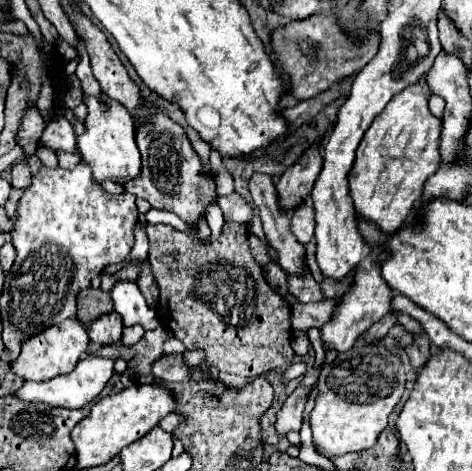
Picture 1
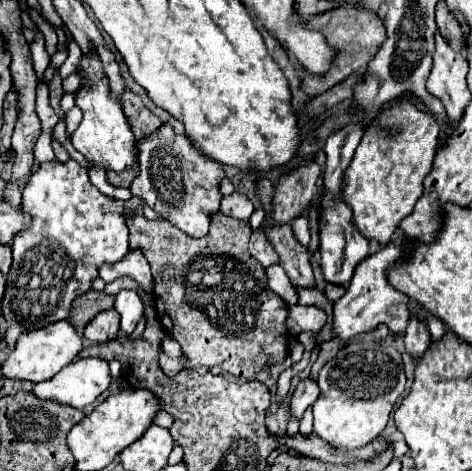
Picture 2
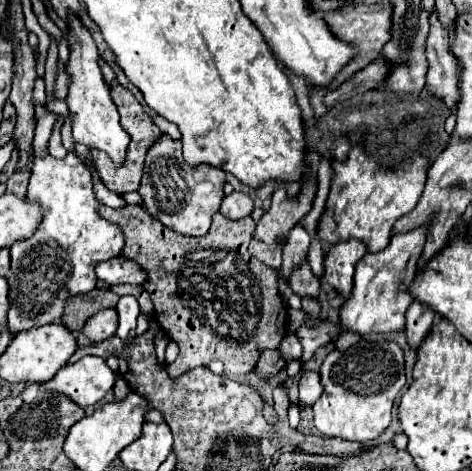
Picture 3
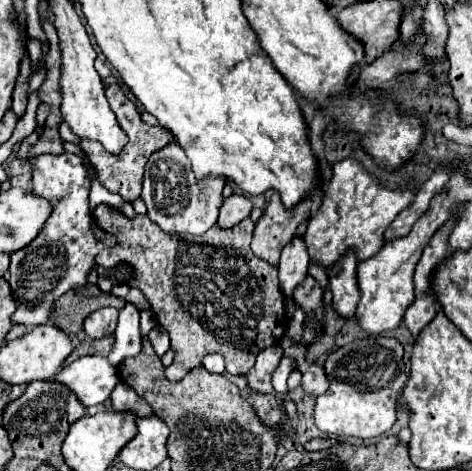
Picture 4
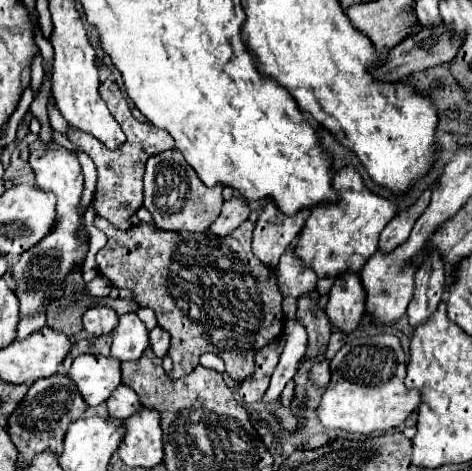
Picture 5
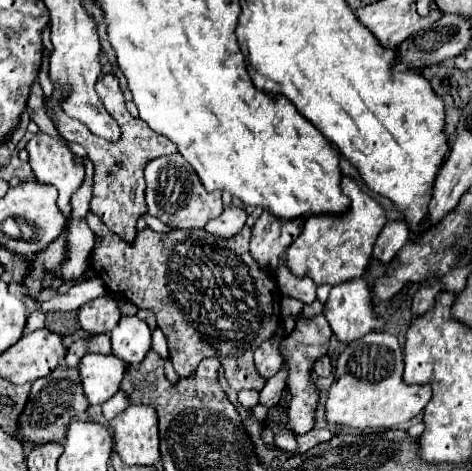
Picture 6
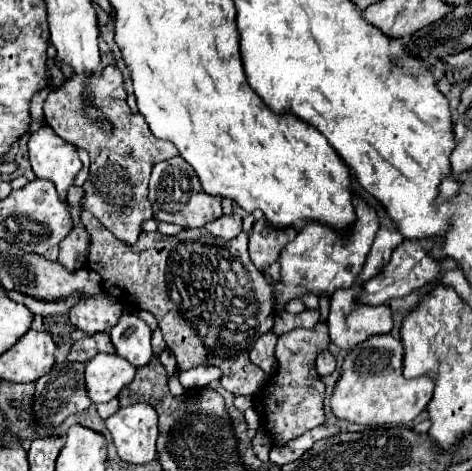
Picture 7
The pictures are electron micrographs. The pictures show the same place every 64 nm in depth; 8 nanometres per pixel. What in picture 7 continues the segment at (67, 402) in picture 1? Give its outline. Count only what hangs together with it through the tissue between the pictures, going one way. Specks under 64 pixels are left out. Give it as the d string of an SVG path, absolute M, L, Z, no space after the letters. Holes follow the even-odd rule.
M98 354L86 362L86 390L94 404L110 402L134 380L136 366L118 354Z

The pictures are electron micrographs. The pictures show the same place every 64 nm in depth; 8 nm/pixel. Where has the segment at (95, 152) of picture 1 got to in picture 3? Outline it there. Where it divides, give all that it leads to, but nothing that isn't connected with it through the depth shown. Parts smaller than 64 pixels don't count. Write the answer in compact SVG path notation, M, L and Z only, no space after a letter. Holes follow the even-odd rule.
M68 12L68 46L70 46L70 56L66 60L66 74L70 76L70 88L66 96L68 112L72 116L72 136L74 142L84 144L86 148L98 148L104 150L116 164L124 162L126 148L130 144L128 132L120 126L120 116L110 100L110 88L106 86L102 72L98 68L98 50L96 44L88 32L88 28L82 26L82 22Z

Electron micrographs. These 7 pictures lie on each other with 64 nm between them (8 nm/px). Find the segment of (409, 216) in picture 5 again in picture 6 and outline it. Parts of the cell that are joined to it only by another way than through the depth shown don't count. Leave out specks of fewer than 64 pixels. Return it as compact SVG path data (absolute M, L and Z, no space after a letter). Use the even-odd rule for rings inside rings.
M404 220L388 221L374 244L372 258L390 262L394 254L408 242L408 238L410 238L410 232Z

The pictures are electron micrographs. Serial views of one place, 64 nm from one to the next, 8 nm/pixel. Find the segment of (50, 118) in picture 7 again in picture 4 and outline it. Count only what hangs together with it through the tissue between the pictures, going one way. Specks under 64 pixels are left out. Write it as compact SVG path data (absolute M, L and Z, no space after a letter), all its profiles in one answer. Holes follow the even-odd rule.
M118 84L106 86L104 92L106 92L106 98L108 98L108 102L110 102L112 112L116 114L116 118L118 118L118 122L120 122L120 128L128 134L130 140L128 140L128 144L120 150L120 154L116 154L116 156L112 156L110 152L106 152L102 144L94 144L92 140L80 140L78 144L80 144L80 148L84 150L84 154L88 156L90 164L94 166L100 184L102 184L106 190L110 190L110 192L114 192L114 194L120 194L122 200L126 200L126 202L132 204L136 198L140 198L140 192L142 192L142 174L144 174L144 166L146 166L148 156L150 156L152 152L156 152L156 150L172 144L174 138L172 138L172 134L170 134L168 130L164 130L162 126L148 126L148 124L144 124L144 122L140 120L140 112L138 112L136 106L124 96L124 92L122 92L122 88L120 88Z

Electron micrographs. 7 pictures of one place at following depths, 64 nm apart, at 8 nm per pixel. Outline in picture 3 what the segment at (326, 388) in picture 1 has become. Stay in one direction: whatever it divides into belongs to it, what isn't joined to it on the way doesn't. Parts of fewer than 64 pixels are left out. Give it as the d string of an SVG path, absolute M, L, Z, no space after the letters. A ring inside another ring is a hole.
M360 340L348 350L332 350L320 368L324 392L314 402L314 426L320 434L350 442L376 440L392 422L392 406L406 384L402 348L392 340Z

